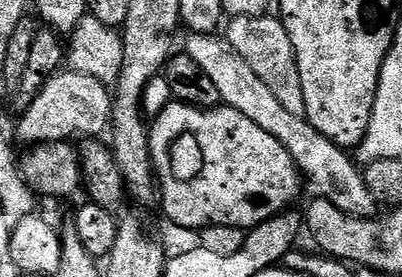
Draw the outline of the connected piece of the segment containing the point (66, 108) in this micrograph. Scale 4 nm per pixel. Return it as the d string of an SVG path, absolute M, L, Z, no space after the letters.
M60 71L48 79L37 99L18 118L19 137L24 146L30 147L45 141L75 139L78 133L99 133L110 126L112 104L108 86L93 74Z

